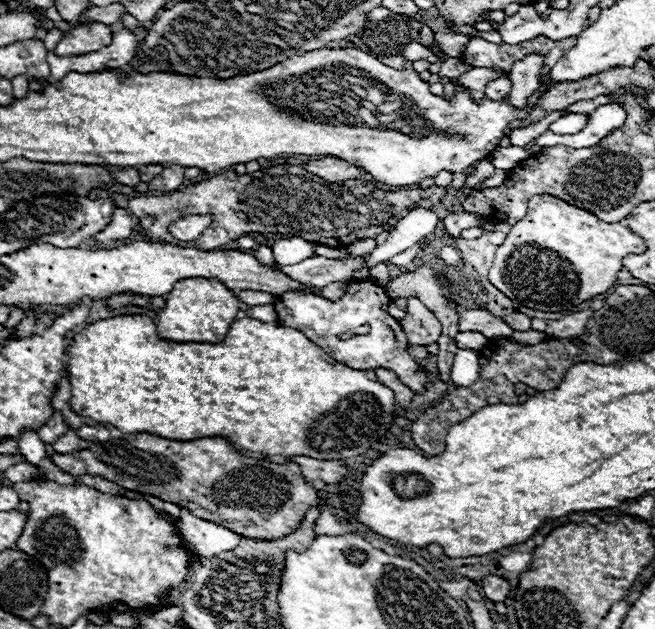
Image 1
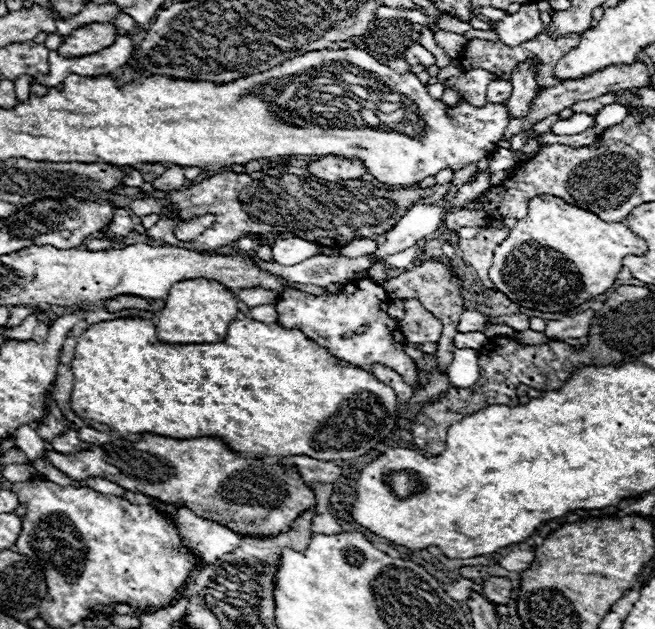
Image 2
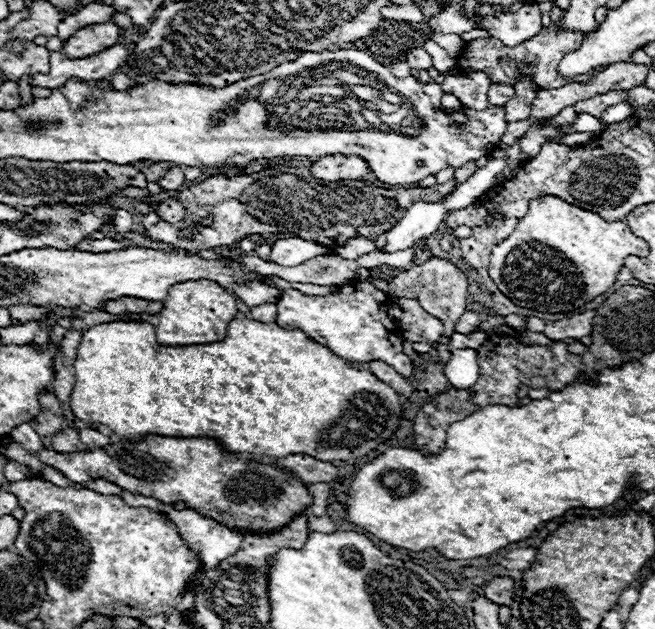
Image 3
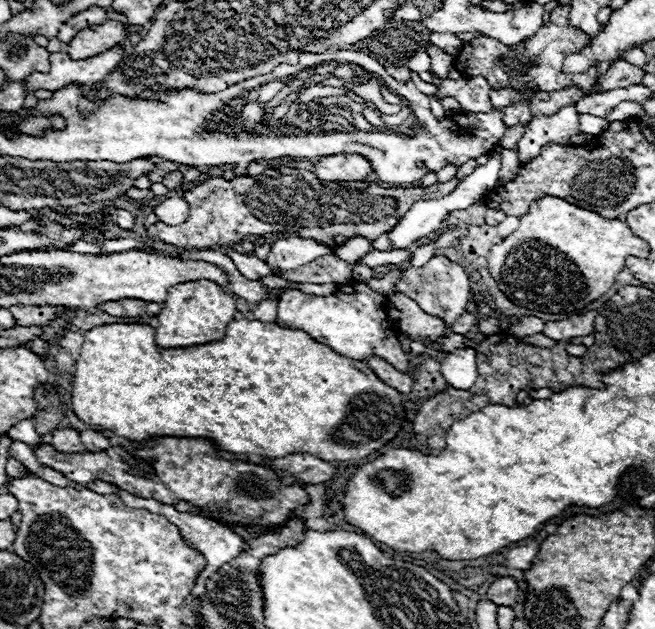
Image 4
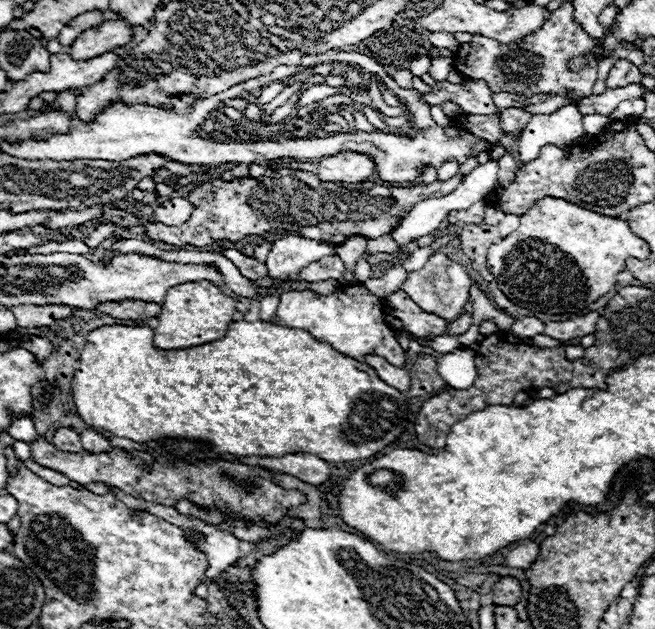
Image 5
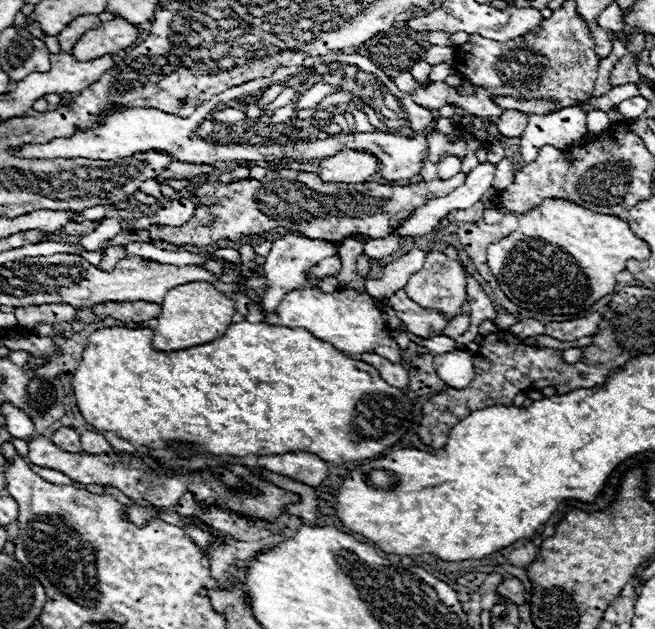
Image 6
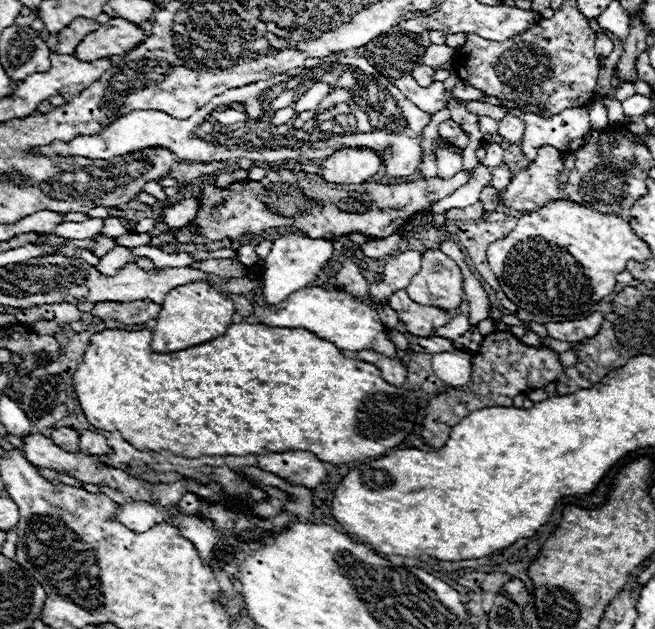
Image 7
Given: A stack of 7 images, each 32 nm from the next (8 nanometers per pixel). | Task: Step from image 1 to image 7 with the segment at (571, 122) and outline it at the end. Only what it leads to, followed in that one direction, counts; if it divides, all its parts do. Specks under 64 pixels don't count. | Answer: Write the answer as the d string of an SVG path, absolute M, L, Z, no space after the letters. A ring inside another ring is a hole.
M598 102L598 104L594 104L592 108L590 108L590 126L592 126L592 130L596 130L596 132L600 132L600 130L606 130L608 126L610 126L610 122L608 122L608 118L606 118L606 108Z

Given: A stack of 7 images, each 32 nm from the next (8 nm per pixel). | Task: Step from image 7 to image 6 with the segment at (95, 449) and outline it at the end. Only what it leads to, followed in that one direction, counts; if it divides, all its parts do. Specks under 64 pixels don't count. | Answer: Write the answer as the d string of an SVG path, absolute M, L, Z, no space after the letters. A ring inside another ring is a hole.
M84 430L80 434L80 442L82 442L82 450L88 454L110 454L112 446L108 444L108 440L92 430Z

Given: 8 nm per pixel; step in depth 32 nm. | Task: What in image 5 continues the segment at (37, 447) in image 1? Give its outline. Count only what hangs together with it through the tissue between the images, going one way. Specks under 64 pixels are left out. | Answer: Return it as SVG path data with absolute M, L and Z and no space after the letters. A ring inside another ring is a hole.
M18 418L12 422L12 426L8 428L8 434L14 438L14 440L22 440L22 442L36 442L40 436L34 428L34 422L30 418Z

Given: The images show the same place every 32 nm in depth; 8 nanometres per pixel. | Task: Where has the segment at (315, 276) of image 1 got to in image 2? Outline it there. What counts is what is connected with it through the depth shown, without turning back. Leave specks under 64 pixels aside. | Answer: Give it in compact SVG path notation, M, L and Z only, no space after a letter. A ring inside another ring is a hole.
M372 254L370 256L360 256L360 258L332 258L332 256L314 256L306 262L300 262L298 266L280 266L276 262L264 264L258 258L254 258L254 262L274 274L280 274L284 278L288 278L290 282L300 282L300 284L314 284L314 286L322 286L326 288L332 282L340 282L340 284L348 284L350 280L354 280L354 272L358 270L368 270L372 266Z

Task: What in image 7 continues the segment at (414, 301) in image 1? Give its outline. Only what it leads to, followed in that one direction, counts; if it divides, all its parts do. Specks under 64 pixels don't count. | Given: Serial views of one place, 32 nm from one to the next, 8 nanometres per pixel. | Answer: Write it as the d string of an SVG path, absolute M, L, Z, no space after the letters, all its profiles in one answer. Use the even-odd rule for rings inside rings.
M398 290L388 298L388 306L398 312L398 318L404 322L406 332L422 338L430 338L438 328L448 324L450 314L440 312L438 308L424 308L408 298L406 290Z

